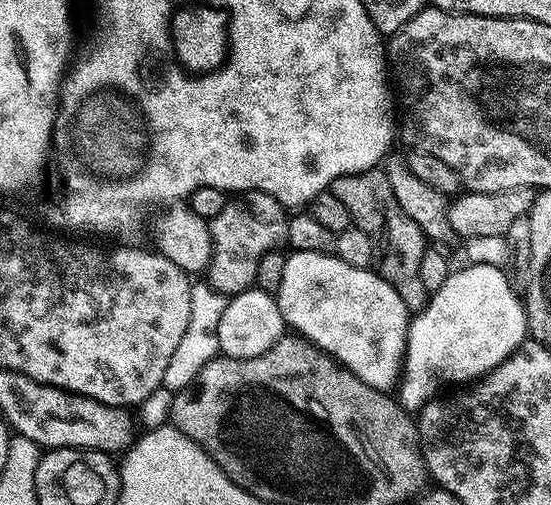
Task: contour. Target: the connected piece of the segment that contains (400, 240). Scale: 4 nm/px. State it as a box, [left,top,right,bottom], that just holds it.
[328,168,431,312]

